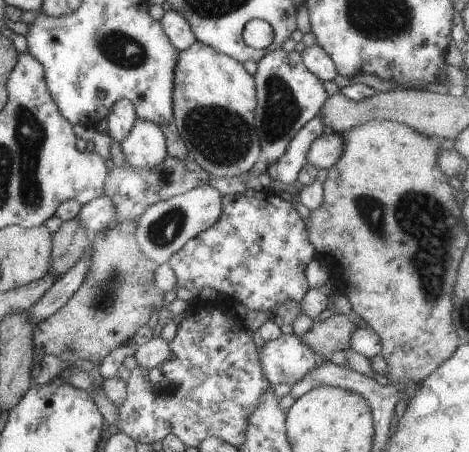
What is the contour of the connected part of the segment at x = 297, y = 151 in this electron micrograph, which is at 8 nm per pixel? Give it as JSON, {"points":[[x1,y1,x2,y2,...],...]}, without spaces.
{"points":[[317,113,295,133,287,149,266,167,265,173,271,181,275,179,283,185,293,184,299,170,305,165,309,146,322,134,323,126]]}

